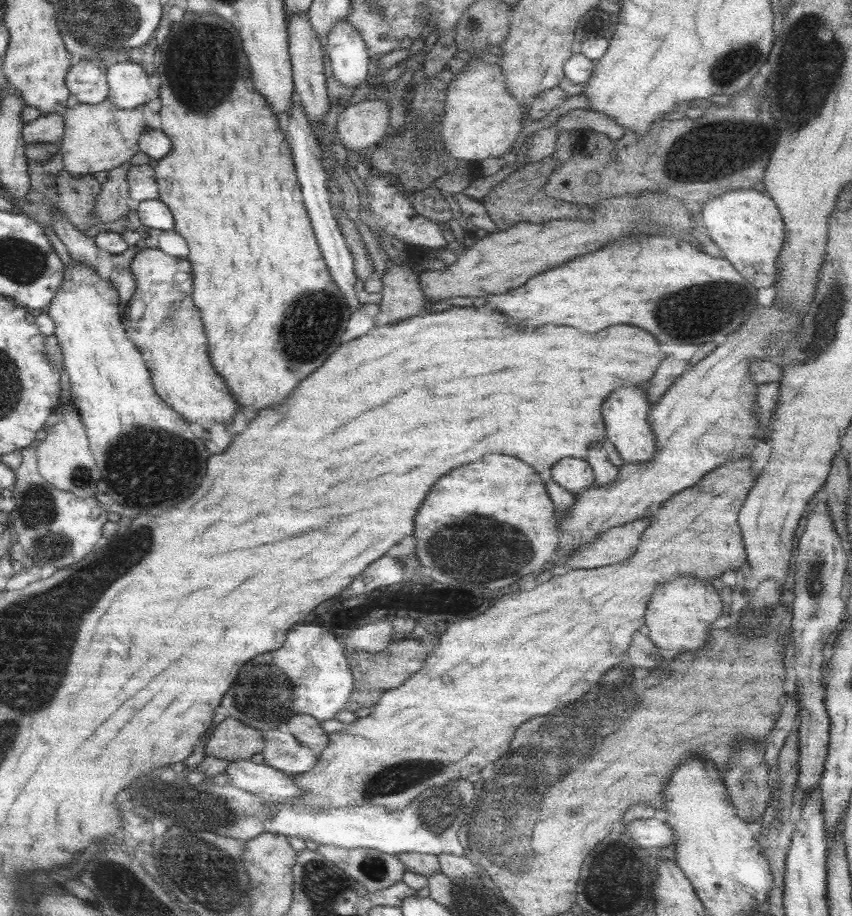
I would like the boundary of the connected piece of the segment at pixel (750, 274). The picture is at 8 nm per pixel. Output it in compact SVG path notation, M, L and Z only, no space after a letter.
M731 190L703 204L699 226L733 268L755 288L775 286L779 274L779 252L783 250L785 226L773 202L755 190Z

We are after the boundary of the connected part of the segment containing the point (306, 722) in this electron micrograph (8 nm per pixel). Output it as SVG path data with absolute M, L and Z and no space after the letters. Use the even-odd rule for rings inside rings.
M305 714L291 716L283 730L291 734L291 738L299 740L303 746L311 748L315 754L319 754L329 742L329 734L325 734L323 728L319 728L319 720Z

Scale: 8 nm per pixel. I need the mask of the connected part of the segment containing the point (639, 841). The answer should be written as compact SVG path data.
M655 818L633 820L627 826L623 826L621 832L627 832L629 838L639 848L645 848L653 854L657 854L659 850L663 850L665 846L669 846L675 840L671 826L667 822L661 822L661 820L655 820Z

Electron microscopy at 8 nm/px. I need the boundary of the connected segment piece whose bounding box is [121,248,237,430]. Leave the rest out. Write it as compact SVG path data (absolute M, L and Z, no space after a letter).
M145 248L145 250L135 252L135 256L129 264L129 272L135 282L135 292L129 300L129 306L133 302L139 302L143 306L143 310L141 310L141 316L133 322L133 320L129 320L129 306L127 306L125 312L121 312L121 322L123 322L123 328L127 330L127 338L141 352L141 358L149 370L153 392L163 402L167 402L179 416L183 416L189 424L199 424L203 430L209 430L215 422L227 424L233 418L237 408L235 408L231 396L227 396L227 390L223 388L225 384L221 382L221 378L215 376L215 372L211 370L211 366L207 362L205 334L203 334L203 328L199 322L199 314L191 302L189 262L185 258L177 260L177 258L169 258L167 254L163 254L159 250Z

